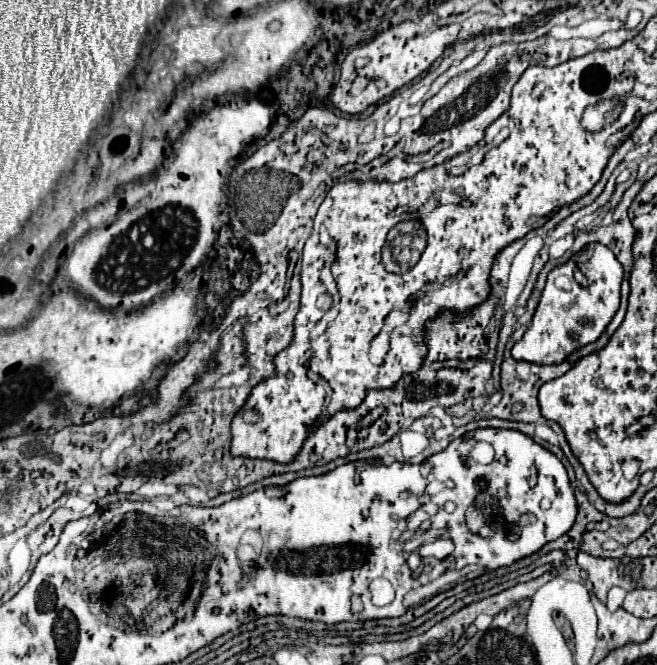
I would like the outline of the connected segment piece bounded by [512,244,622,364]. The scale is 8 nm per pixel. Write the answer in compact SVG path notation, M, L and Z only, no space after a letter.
M600 244L586 248L582 254L582 264L580 260L572 258L566 264L554 268L548 274L548 282L532 318L532 326L526 330L524 338L514 344L512 356L516 360L528 360L536 364L554 364L566 360L574 348L598 340L620 306L620 282L620 262L610 252L610 248Z

